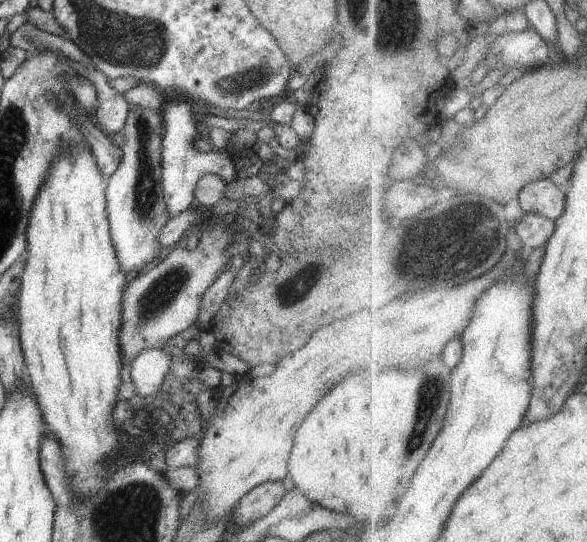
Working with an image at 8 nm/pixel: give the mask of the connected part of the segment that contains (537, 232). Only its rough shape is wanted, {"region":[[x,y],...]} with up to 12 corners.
{"region":[[526,213],[516,233],[527,251],[548,247],[557,221]]}

